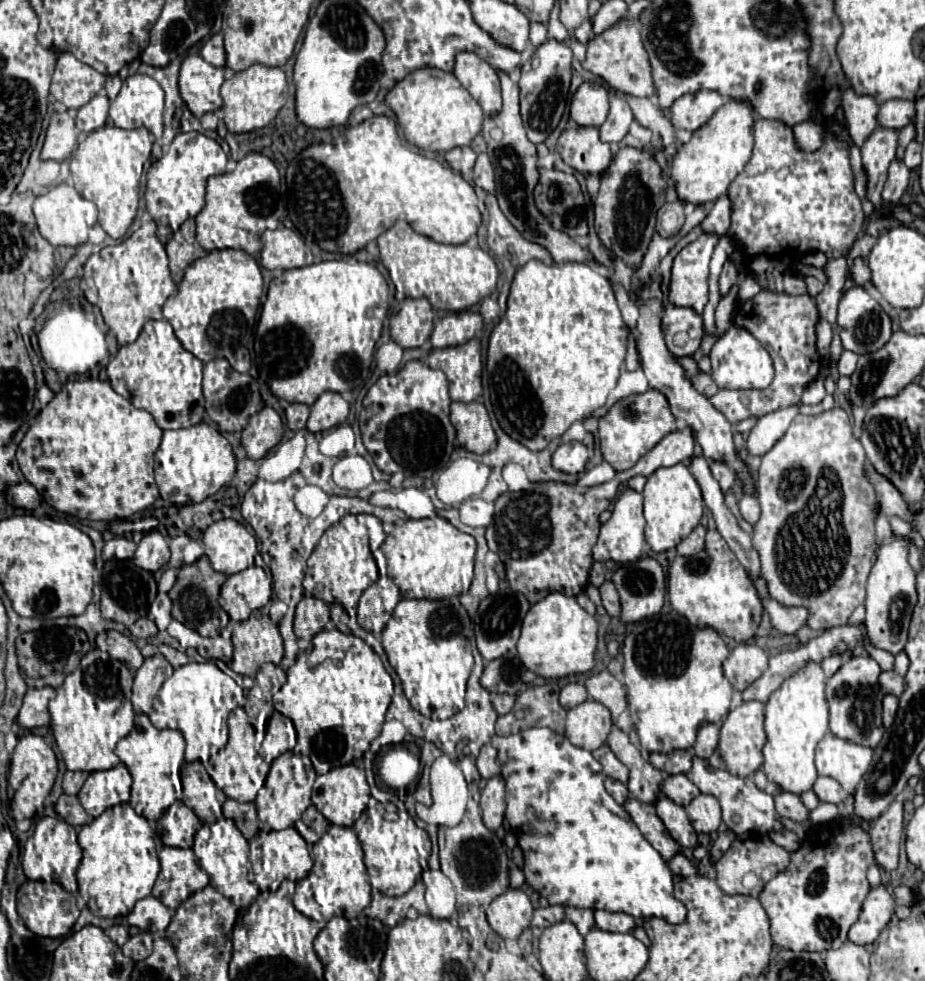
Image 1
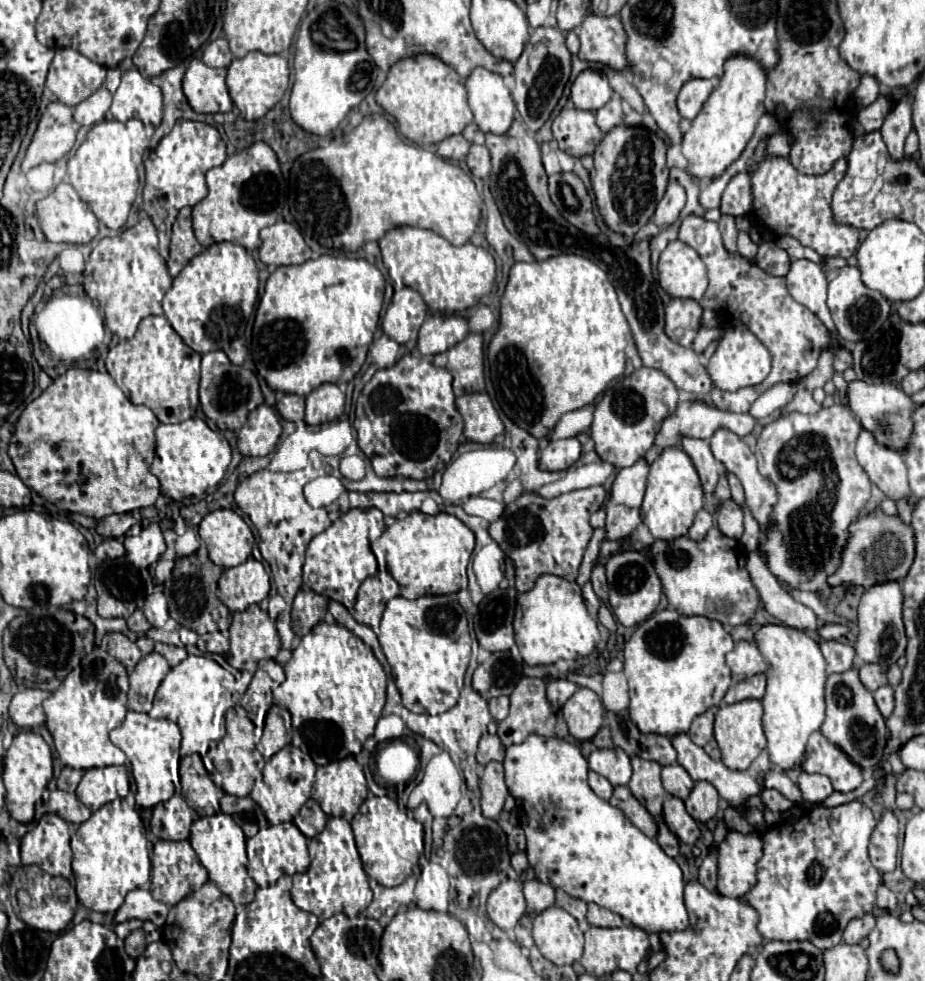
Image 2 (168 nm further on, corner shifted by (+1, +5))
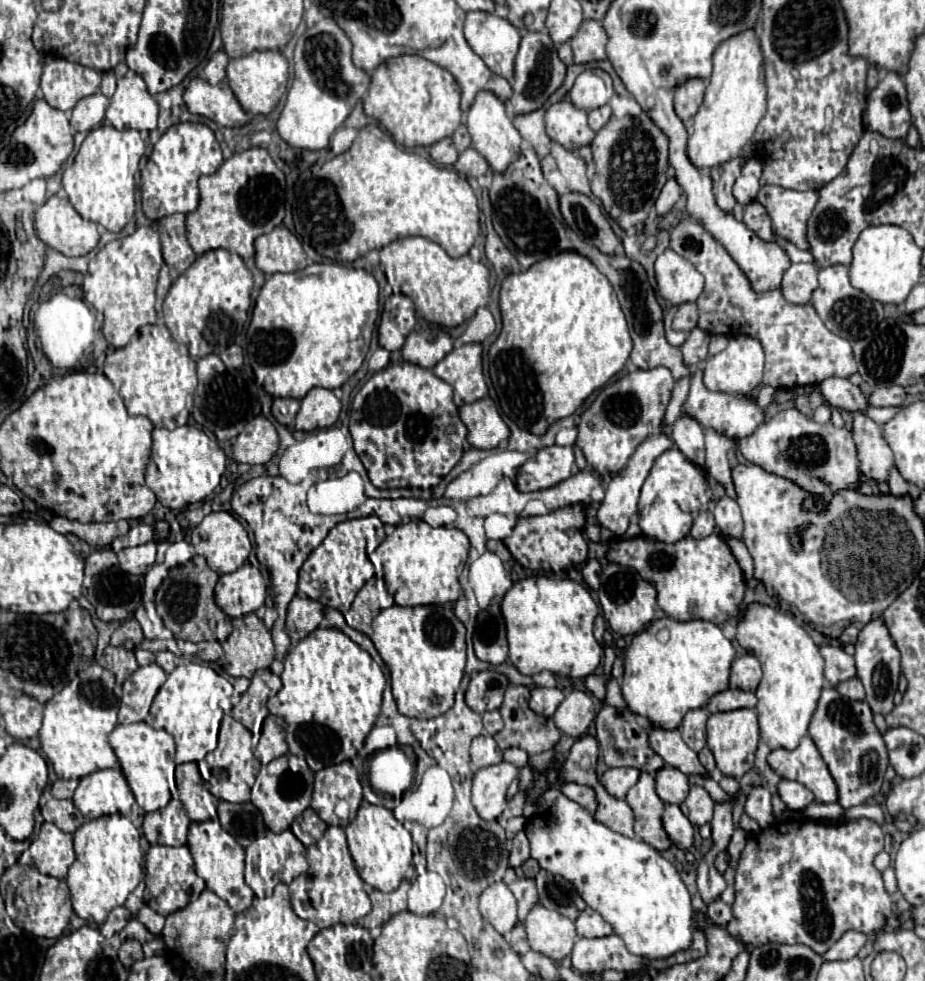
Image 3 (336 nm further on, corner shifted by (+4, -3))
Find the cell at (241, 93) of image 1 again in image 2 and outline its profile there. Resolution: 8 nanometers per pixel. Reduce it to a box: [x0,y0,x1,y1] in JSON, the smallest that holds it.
[226,51,290,121]

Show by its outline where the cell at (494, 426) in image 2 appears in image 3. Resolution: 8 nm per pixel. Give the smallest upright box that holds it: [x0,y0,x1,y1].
[459,397,509,449]

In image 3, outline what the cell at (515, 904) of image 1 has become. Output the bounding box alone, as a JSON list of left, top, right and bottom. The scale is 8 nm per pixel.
[479,883,517,935]

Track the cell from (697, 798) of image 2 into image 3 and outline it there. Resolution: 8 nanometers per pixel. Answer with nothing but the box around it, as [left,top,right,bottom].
[681,785,715,827]

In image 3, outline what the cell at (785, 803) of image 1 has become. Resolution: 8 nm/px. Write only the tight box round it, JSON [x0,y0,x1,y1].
[745,787,773,829]

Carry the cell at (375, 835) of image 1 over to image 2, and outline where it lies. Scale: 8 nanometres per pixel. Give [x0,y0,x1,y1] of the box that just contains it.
[352,797,424,887]

